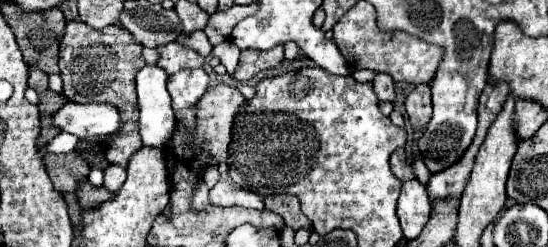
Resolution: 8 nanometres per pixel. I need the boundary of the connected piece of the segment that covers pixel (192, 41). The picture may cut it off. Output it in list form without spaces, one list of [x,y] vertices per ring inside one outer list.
[[[202,30],[195,31],[188,37],[179,36],[177,42],[196,50],[203,57],[208,56],[212,51],[212,45]]]

